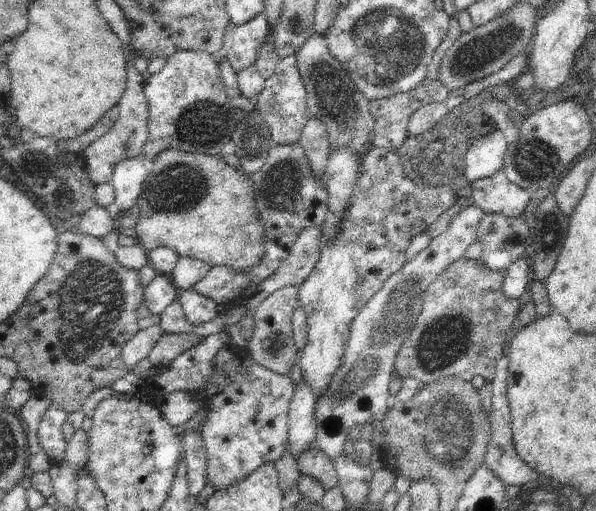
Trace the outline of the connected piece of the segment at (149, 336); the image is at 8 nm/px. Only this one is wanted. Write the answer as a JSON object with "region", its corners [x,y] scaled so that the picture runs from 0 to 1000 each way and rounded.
{"region":[[[262,634],[240,646],[232,646],[232,652],[208,675],[203,697],[211,712],[211,718],[221,726],[223,718],[240,703],[245,703],[262,669],[275,652],[268,634]]]}

